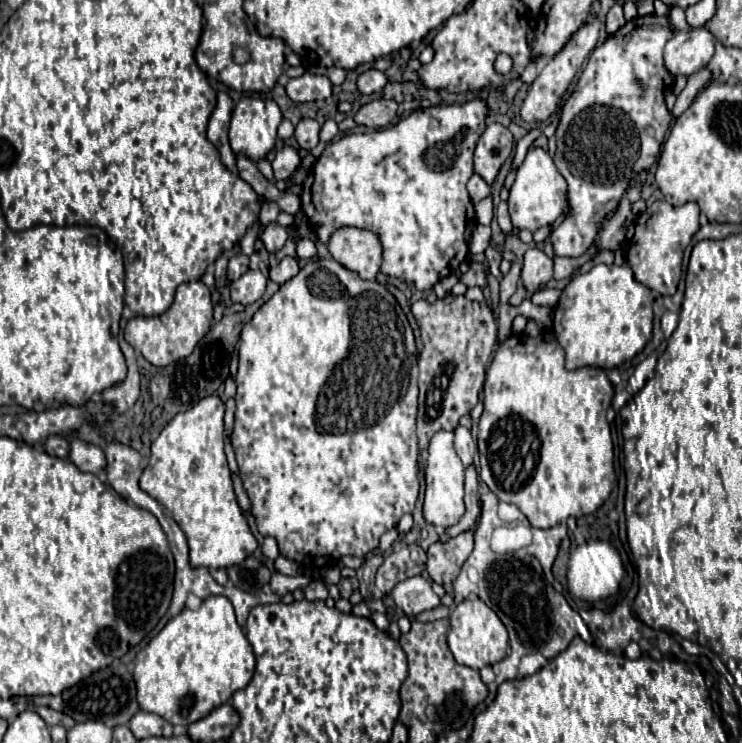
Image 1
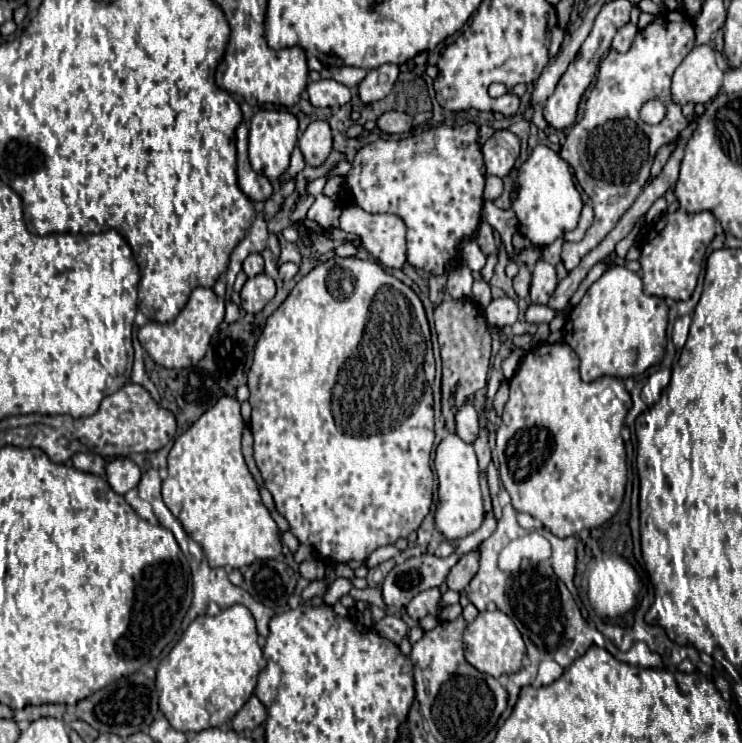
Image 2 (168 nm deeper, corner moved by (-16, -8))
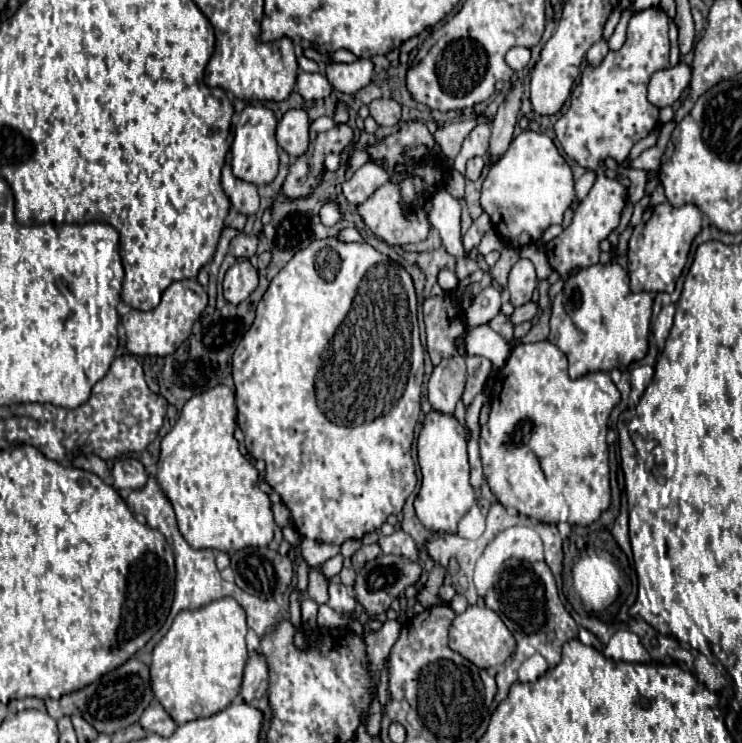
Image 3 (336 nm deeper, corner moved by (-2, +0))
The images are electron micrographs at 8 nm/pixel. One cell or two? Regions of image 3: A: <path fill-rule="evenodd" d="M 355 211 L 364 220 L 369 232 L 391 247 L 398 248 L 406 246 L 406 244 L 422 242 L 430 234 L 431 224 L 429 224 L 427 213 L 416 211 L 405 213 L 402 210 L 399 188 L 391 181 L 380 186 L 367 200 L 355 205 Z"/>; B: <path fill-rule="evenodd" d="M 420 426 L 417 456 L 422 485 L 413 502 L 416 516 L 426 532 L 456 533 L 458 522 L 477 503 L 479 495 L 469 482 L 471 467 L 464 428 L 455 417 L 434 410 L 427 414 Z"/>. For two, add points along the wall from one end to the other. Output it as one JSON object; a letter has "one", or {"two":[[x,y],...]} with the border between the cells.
{"A":"one","B":"one"}

